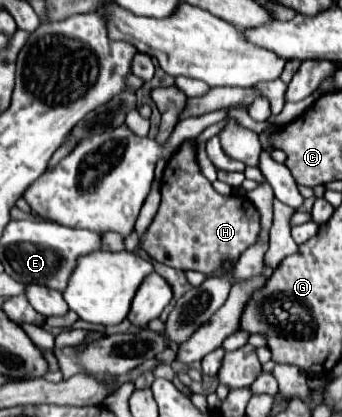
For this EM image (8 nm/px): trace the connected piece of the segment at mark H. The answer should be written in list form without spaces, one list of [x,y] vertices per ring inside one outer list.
[[[183,141],[167,161],[161,183],[161,203],[139,247],[155,261],[181,271],[199,271],[207,277],[225,277],[225,263],[235,265],[245,249],[255,245],[261,233],[261,215],[243,195],[219,195],[201,175],[193,141]]]

